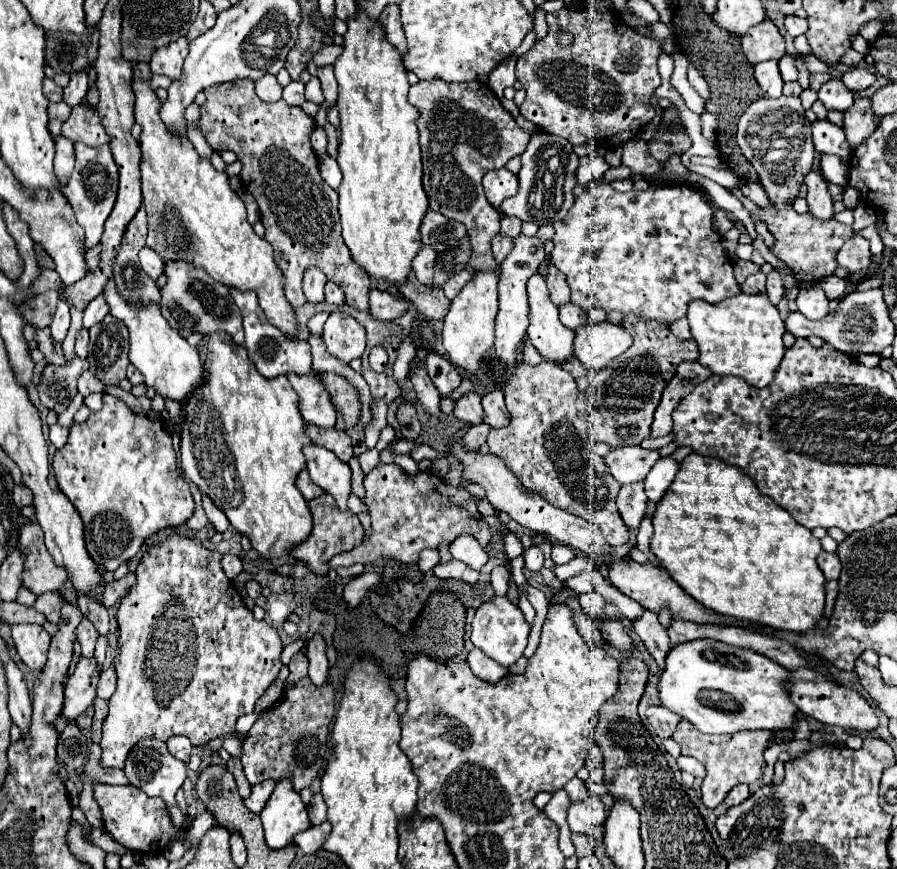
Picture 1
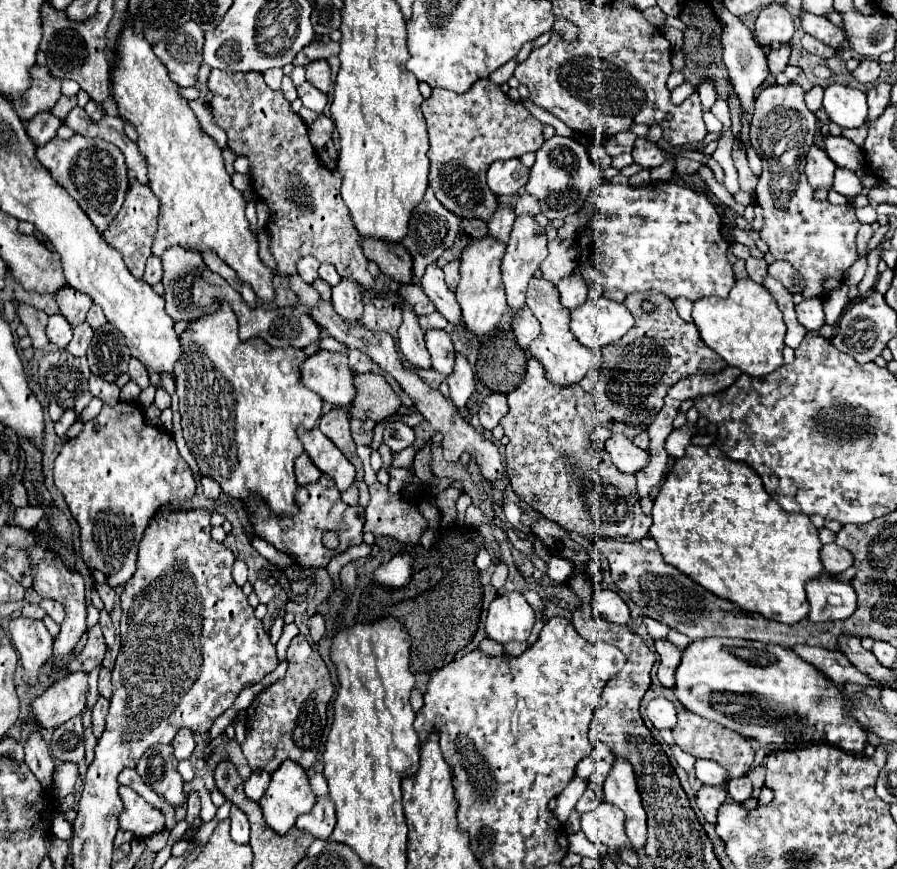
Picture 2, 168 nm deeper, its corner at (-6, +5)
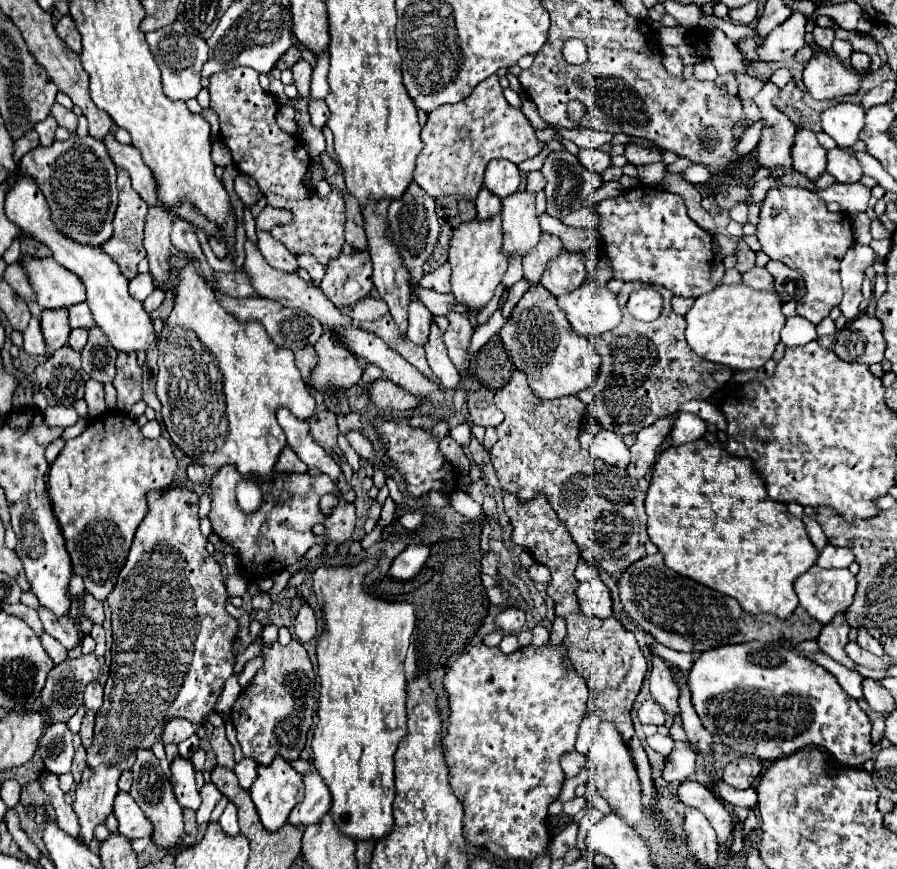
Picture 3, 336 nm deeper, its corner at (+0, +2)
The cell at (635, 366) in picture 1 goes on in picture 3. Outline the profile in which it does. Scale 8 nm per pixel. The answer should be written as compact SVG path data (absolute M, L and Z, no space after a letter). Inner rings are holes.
M626 283L618 293L618 305L624 313L620 325L592 339L592 345L602 357L602 367L592 385L596 399L590 413L596 417L602 429L614 431L616 435L638 433L656 419L678 413L680 405L686 401L708 399L720 387L724 387L734 373L724 365L700 359L688 347L684 337L686 321L682 315L672 311L672 293L668 289L660 289L660 293L664 297L662 317L652 323L644 323L634 319L626 309L630 295L630 283Z

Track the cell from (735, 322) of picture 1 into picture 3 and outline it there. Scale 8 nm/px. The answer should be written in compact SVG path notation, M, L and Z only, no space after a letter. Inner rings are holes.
M718 285L714 291L698 297L686 313L686 341L692 351L712 363L730 369L760 369L774 353L780 341L780 329L786 323L782 315L784 301L776 291L756 291L748 285Z

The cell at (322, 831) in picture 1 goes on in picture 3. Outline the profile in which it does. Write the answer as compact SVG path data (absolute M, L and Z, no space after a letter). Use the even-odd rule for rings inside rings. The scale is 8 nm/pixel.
M308 759L308 771L304 773L304 785L306 785L306 795L290 811L290 817L288 817L288 823L296 827L308 827L312 823L318 823L330 809L330 791L326 783L320 779L320 773L316 771L312 759Z

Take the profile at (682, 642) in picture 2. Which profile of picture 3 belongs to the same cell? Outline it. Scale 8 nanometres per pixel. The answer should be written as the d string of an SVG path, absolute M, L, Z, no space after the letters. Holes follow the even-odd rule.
M680 713L674 718L674 723L670 727L670 737L674 741L672 753L666 757L666 767L664 767L664 781L686 781L694 769L696 769L696 751L686 746L686 734L682 728L682 719Z

